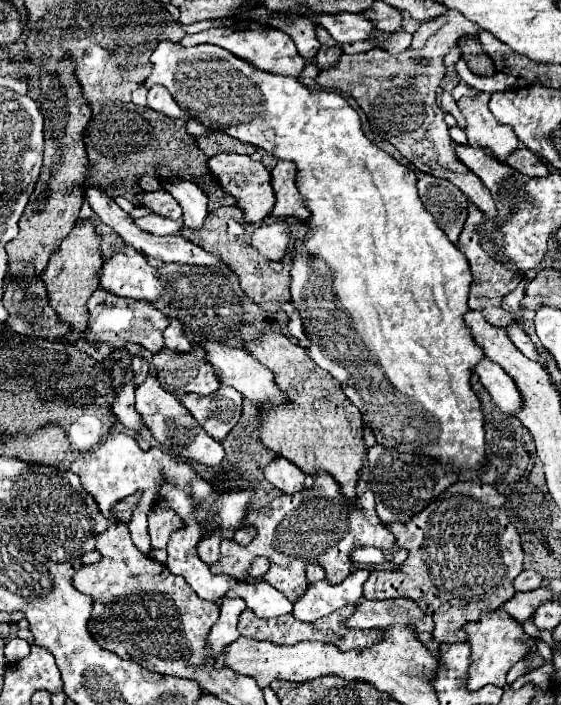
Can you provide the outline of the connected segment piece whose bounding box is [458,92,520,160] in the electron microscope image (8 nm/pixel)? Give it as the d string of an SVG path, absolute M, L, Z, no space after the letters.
M480 94L476 98L462 98L458 100L458 108L466 118L466 136L468 144L486 148L498 160L506 160L512 152L520 148L516 134L508 126L496 124L496 118L488 110L490 94Z

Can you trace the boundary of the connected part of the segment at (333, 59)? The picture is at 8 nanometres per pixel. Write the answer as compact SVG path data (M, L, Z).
M320 46L320 52L318 52L318 56L316 56L316 64L318 64L318 68L320 70L328 70L328 68L332 68L332 66L336 66L336 62L340 60L340 56L342 56L344 52L340 50L340 46Z

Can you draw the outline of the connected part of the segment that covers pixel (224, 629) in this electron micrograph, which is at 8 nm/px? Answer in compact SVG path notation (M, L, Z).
M224 598L222 600L222 610L218 622L212 626L212 630L206 636L206 646L208 646L208 656L218 658L222 648L234 640L240 638L240 632L236 628L240 612L246 608L246 602L240 598Z

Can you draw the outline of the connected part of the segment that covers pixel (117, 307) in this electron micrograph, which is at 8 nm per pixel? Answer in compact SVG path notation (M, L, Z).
M98 288L90 298L88 298L88 330L86 338L94 342L108 342L114 350L124 350L126 342L136 342L142 344L150 352L158 352L160 346L164 346L164 336L162 332L170 324L170 318L162 314L154 304L148 300L134 300L134 298L122 298L114 296L112 292Z

